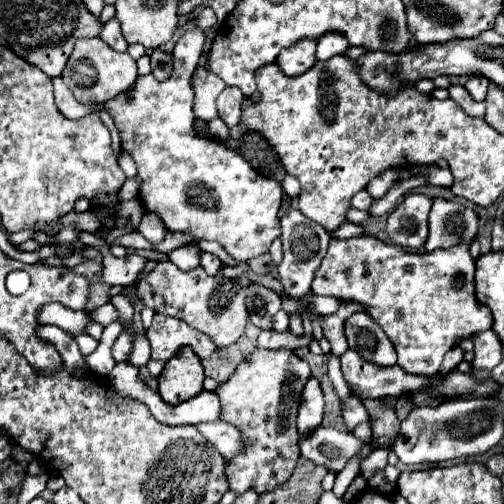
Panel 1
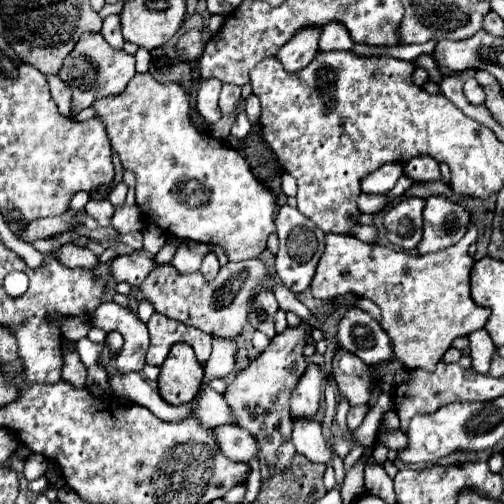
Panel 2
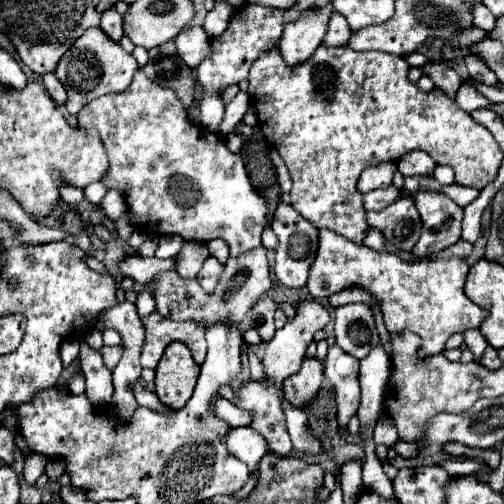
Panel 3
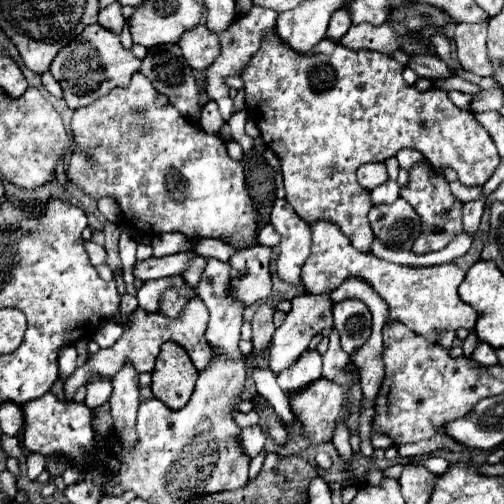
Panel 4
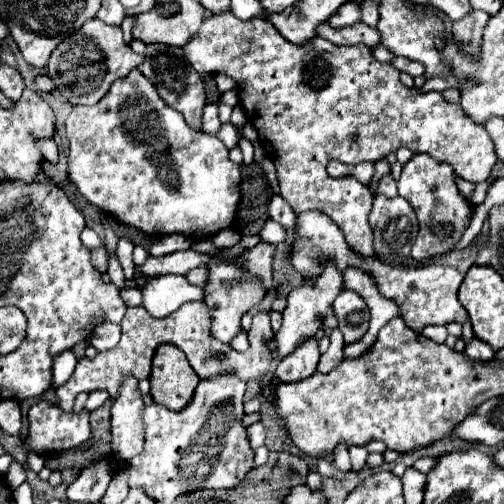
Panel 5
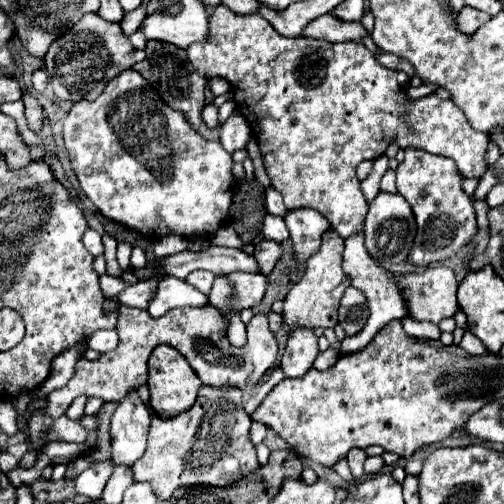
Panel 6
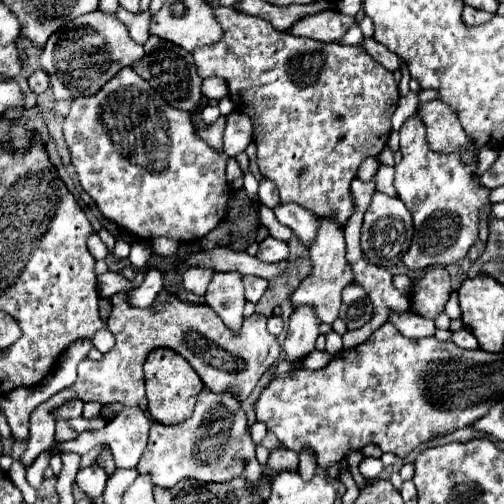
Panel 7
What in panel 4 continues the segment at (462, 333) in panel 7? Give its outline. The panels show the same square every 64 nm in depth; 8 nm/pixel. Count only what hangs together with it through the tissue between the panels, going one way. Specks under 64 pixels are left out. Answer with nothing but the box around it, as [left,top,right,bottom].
[470,342,498,366]

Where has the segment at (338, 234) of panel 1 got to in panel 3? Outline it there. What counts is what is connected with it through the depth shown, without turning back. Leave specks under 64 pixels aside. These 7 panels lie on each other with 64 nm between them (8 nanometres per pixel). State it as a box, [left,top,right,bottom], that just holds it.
[364,228,388,252]

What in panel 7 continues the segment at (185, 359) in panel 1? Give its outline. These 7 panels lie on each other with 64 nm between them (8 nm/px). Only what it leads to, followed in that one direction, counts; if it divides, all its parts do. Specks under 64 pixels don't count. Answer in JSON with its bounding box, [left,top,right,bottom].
[144,348,204,424]

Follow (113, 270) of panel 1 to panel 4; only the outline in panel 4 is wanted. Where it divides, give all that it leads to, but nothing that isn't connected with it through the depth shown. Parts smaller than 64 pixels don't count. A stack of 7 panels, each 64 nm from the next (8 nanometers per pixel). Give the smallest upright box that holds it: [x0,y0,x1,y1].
[134,252,196,280]

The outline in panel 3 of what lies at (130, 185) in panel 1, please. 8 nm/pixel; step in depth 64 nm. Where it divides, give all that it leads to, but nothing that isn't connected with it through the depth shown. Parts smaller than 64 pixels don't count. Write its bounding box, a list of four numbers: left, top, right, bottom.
[98,190,128,222]

